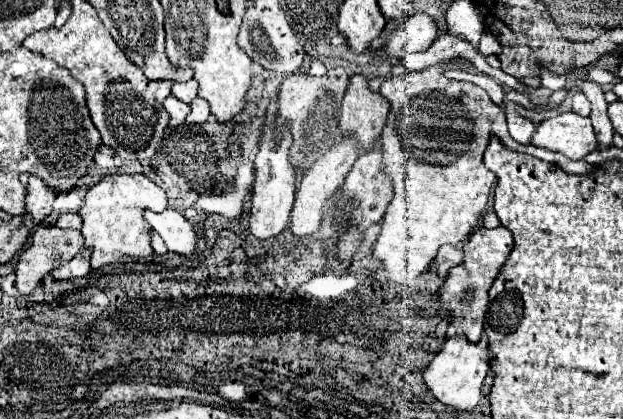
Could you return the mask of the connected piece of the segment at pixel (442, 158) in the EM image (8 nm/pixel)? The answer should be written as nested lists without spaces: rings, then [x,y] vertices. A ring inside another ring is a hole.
[[[435,64],[435,66],[431,66],[431,68],[427,68],[425,72],[417,72],[417,74],[401,74],[401,76],[397,76],[397,78],[391,78],[391,80],[383,80],[381,82],[381,92],[379,92],[383,98],[387,98],[387,102],[389,102],[389,106],[391,106],[391,110],[389,110],[389,120],[387,120],[387,124],[385,124],[385,132],[381,134],[381,146],[383,146],[383,174],[393,182],[393,190],[395,190],[395,196],[393,196],[393,200],[389,202],[389,206],[387,206],[387,212],[385,212],[385,216],[383,216],[383,222],[381,222],[381,232],[379,232],[379,236],[377,236],[377,240],[375,240],[375,244],[373,244],[373,258],[377,258],[379,262],[381,262],[381,272],[385,274],[385,278],[391,282],[391,284],[395,284],[395,286],[405,286],[409,280],[413,280],[413,278],[417,278],[419,274],[423,274],[427,268],[429,268],[429,264],[431,264],[431,260],[433,260],[433,256],[435,256],[435,252],[443,246],[443,244],[461,244],[461,242],[465,242],[467,238],[469,238],[469,234],[473,232],[473,228],[479,224],[479,218],[481,218],[481,214],[483,214],[483,210],[485,210],[485,206],[487,206],[487,198],[489,198],[489,192],[491,192],[491,186],[495,184],[495,174],[491,172],[491,170],[487,170],[485,168],[485,164],[483,164],[483,152],[485,152],[485,148],[489,146],[489,140],[495,136],[495,138],[499,138],[501,140],[501,144],[503,146],[507,146],[507,148],[511,148],[511,150],[517,150],[517,152],[529,152],[529,154],[533,154],[535,156],[535,152],[539,152],[537,154],[537,158],[541,158],[541,160],[545,160],[545,162],[549,162],[549,164],[555,164],[555,166],[559,166],[561,170],[565,170],[565,172],[569,172],[569,174],[593,174],[593,170],[595,170],[595,166],[599,166],[599,164],[589,164],[589,162],[585,162],[585,160],[579,160],[579,162],[573,162],[573,160],[569,160],[569,158],[565,158],[565,156],[561,156],[561,154],[557,154],[557,152],[549,152],[549,150],[543,150],[543,148],[535,148],[535,146],[523,146],[523,144],[519,144],[519,142],[515,142],[511,136],[509,136],[509,132],[507,132],[507,126],[505,126],[505,114],[499,110],[499,106],[495,106],[491,100],[489,100],[489,96],[487,96],[487,92],[483,90],[483,88],[479,88],[479,86],[475,86],[475,84],[469,84],[469,82],[459,82],[459,80],[449,80],[449,78],[445,78],[445,68],[441,66],[441,64]],[[473,96],[487,96],[487,110],[483,110],[483,100],[479,100],[479,98],[473,98]]]

